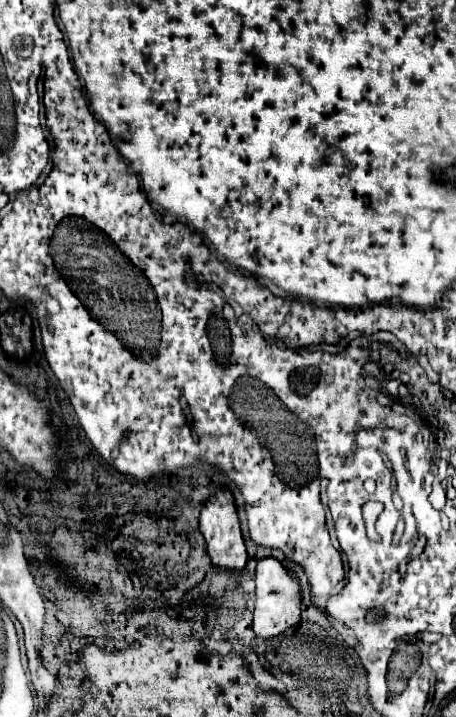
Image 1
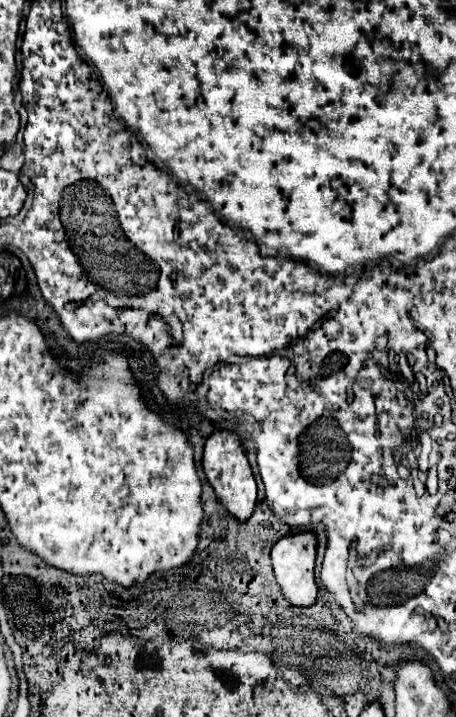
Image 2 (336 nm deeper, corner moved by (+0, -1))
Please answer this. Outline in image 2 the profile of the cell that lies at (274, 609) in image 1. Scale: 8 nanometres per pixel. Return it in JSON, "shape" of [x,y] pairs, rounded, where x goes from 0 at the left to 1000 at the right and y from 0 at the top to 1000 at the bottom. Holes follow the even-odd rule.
{"shape":[[[664,742],[664,745],[616,750],[594,767],[594,787],[599,787],[607,815],[621,826],[621,834],[643,845],[664,845],[669,848],[669,845],[691,842],[691,834],[695,834],[695,815],[691,815],[691,801],[686,801],[691,764],[695,764],[691,745]]]}

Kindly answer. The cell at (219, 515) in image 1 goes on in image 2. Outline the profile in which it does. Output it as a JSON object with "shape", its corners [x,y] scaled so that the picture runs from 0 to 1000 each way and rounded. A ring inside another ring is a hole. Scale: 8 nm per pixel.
{"shape":[[[498,600],[471,603],[458,608],[450,616],[450,630],[445,630],[445,658],[458,669],[458,675],[471,681],[476,697],[515,720],[524,728],[542,728],[559,711],[559,697],[564,697],[564,675],[550,661],[550,650],[542,644],[542,636],[529,625],[529,614]]]}

